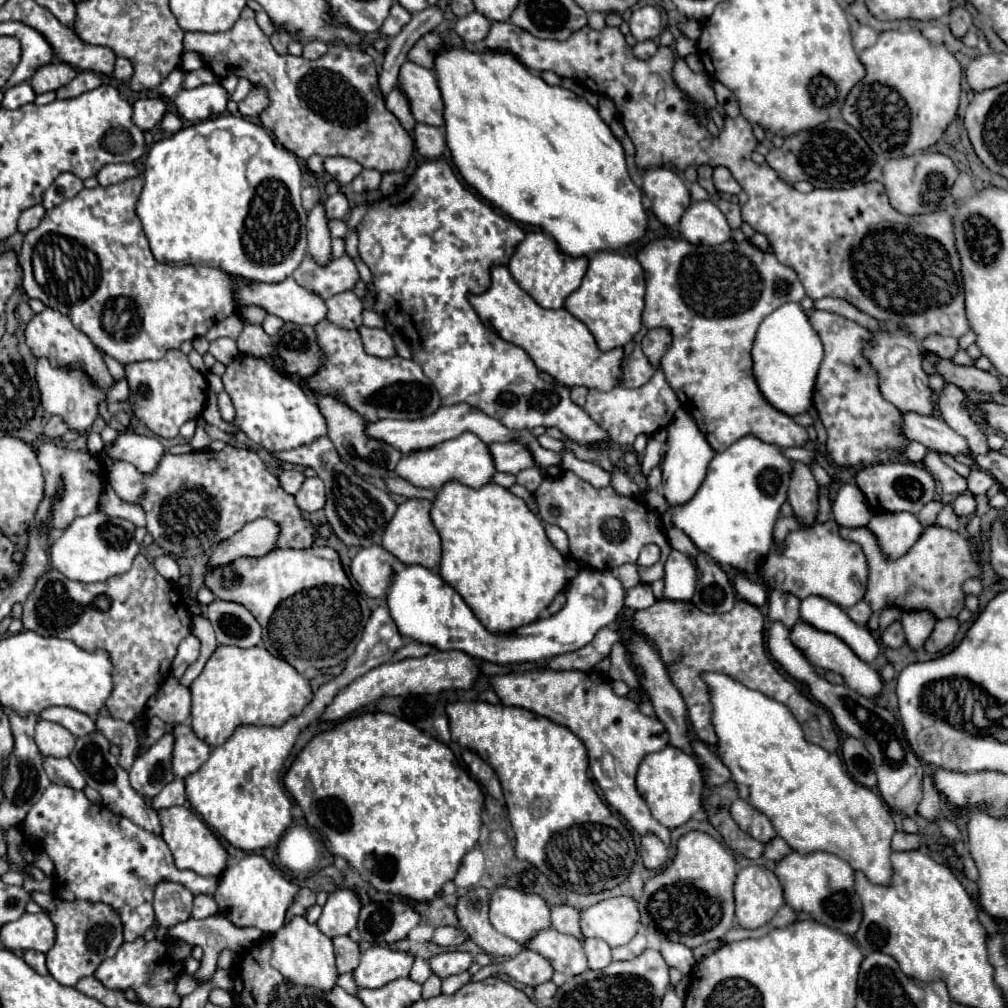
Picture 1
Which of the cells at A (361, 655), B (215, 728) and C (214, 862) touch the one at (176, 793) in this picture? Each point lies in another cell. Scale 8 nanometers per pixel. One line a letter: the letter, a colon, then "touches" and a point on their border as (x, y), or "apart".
A: touches (184, 788)
B: apart
C: touches (170, 808)

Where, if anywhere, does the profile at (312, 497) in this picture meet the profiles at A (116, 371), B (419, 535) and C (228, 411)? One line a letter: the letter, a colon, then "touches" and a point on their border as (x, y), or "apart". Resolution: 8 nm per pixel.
A: apart
B: apart
C: apart

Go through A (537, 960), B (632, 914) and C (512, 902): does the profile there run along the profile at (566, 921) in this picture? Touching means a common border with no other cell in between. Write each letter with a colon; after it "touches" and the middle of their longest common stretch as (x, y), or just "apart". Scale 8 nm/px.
A: apart
B: touches (579, 924)
C: touches (548, 915)

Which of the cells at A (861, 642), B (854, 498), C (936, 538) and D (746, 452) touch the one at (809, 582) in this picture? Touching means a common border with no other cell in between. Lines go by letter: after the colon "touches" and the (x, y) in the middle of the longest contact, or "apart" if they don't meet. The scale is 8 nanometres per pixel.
A: touches (825, 598)
B: touches (836, 521)
C: touches (865, 557)
D: touches (762, 561)

